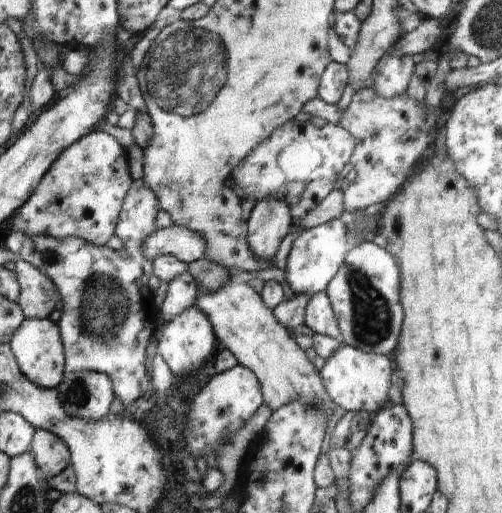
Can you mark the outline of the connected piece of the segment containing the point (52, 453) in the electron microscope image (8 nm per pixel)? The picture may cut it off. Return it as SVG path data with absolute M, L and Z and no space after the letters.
M39 429L34 434L33 452L40 473L45 480L51 480L70 465L69 448L51 432Z

